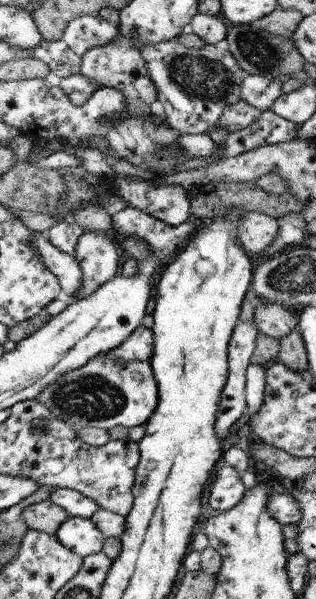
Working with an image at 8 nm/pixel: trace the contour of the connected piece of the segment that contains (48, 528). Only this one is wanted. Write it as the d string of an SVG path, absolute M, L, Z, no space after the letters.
M49 500L29 505L21 517L25 520L25 525L28 525L28 529L47 532L49 535L55 535L59 527L70 518L63 507Z

